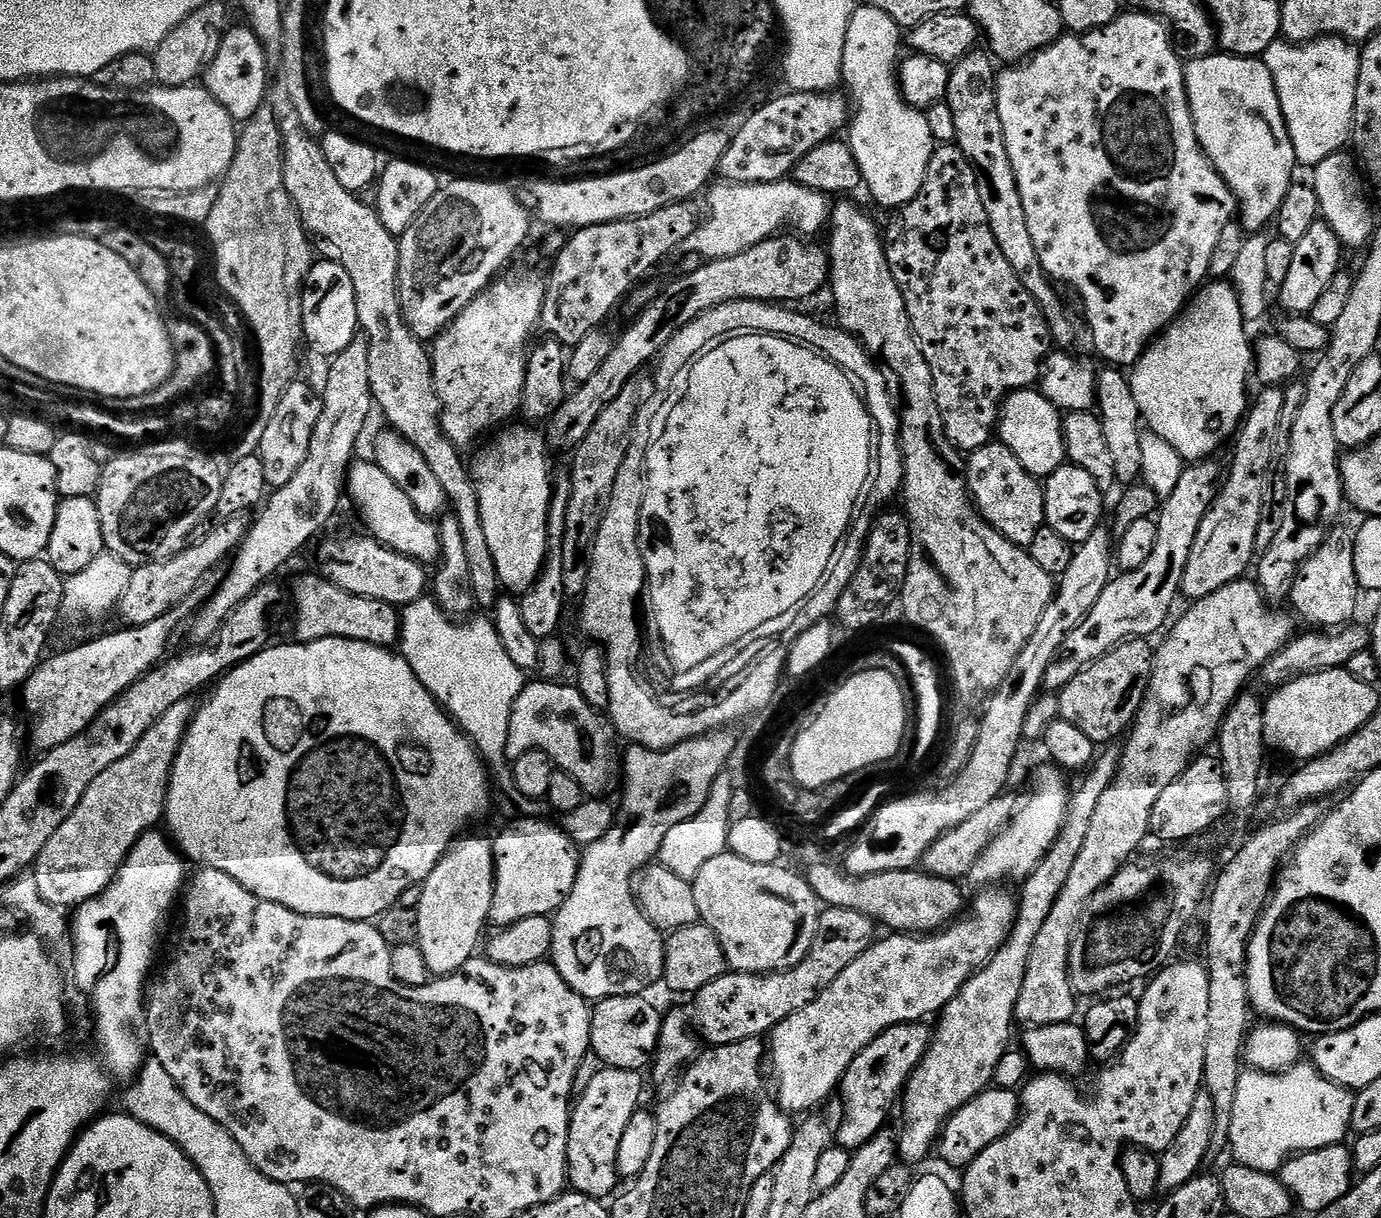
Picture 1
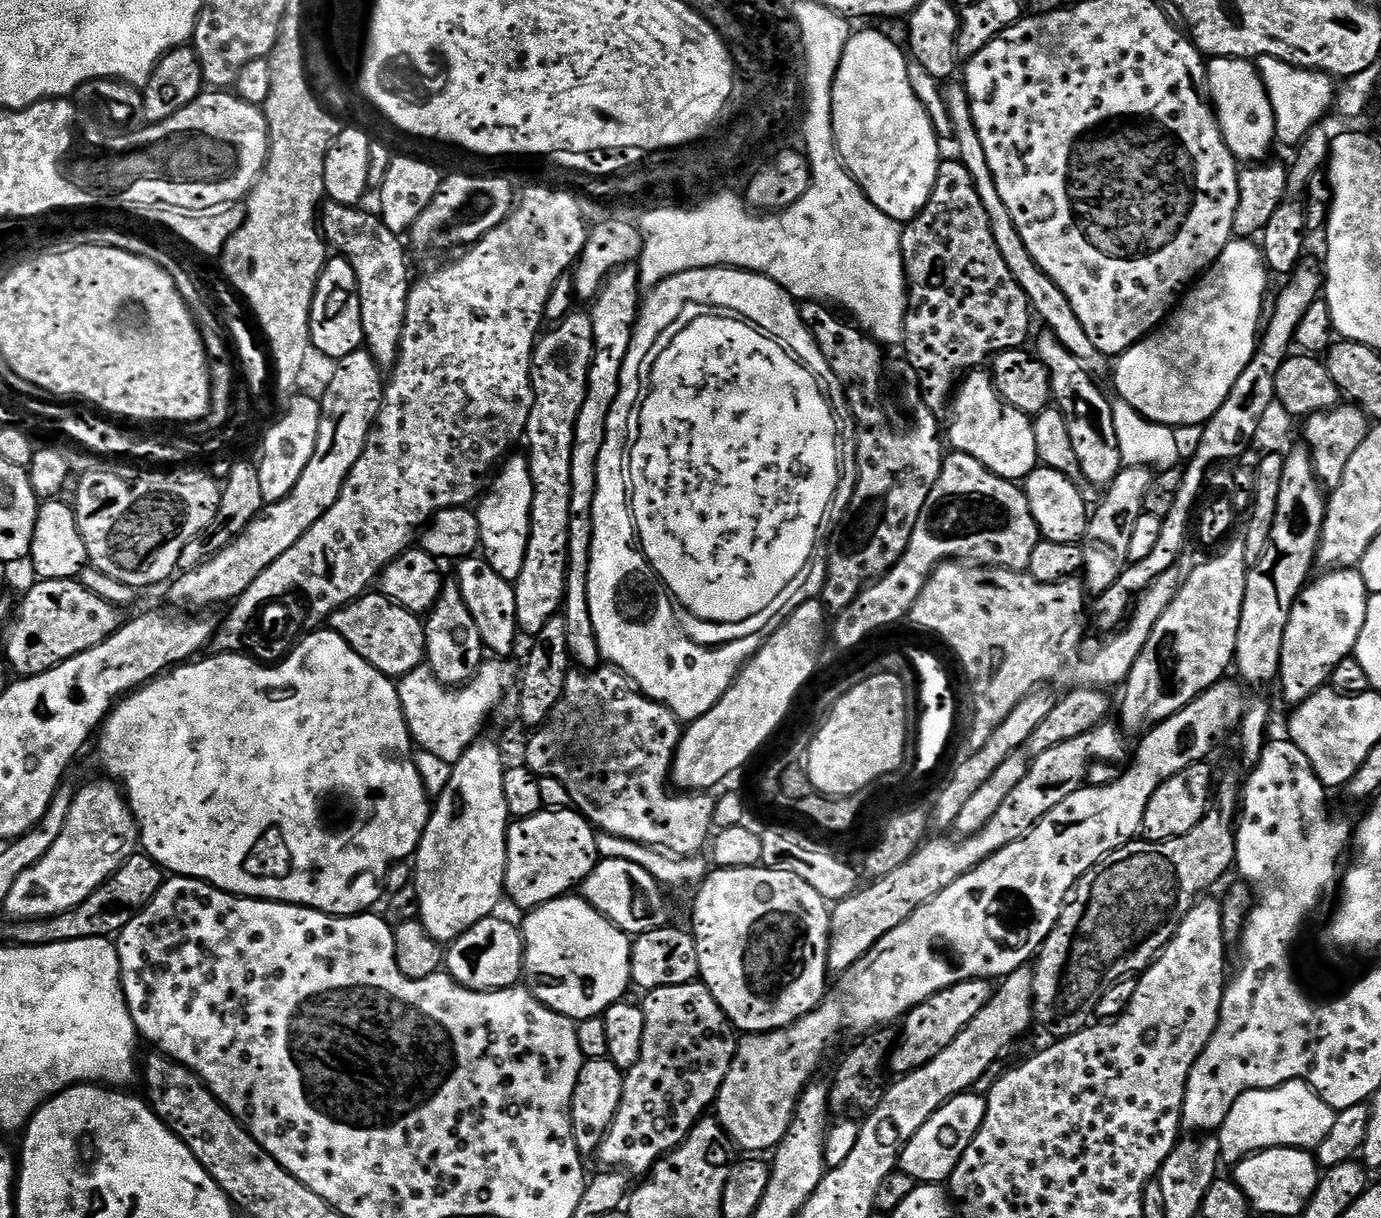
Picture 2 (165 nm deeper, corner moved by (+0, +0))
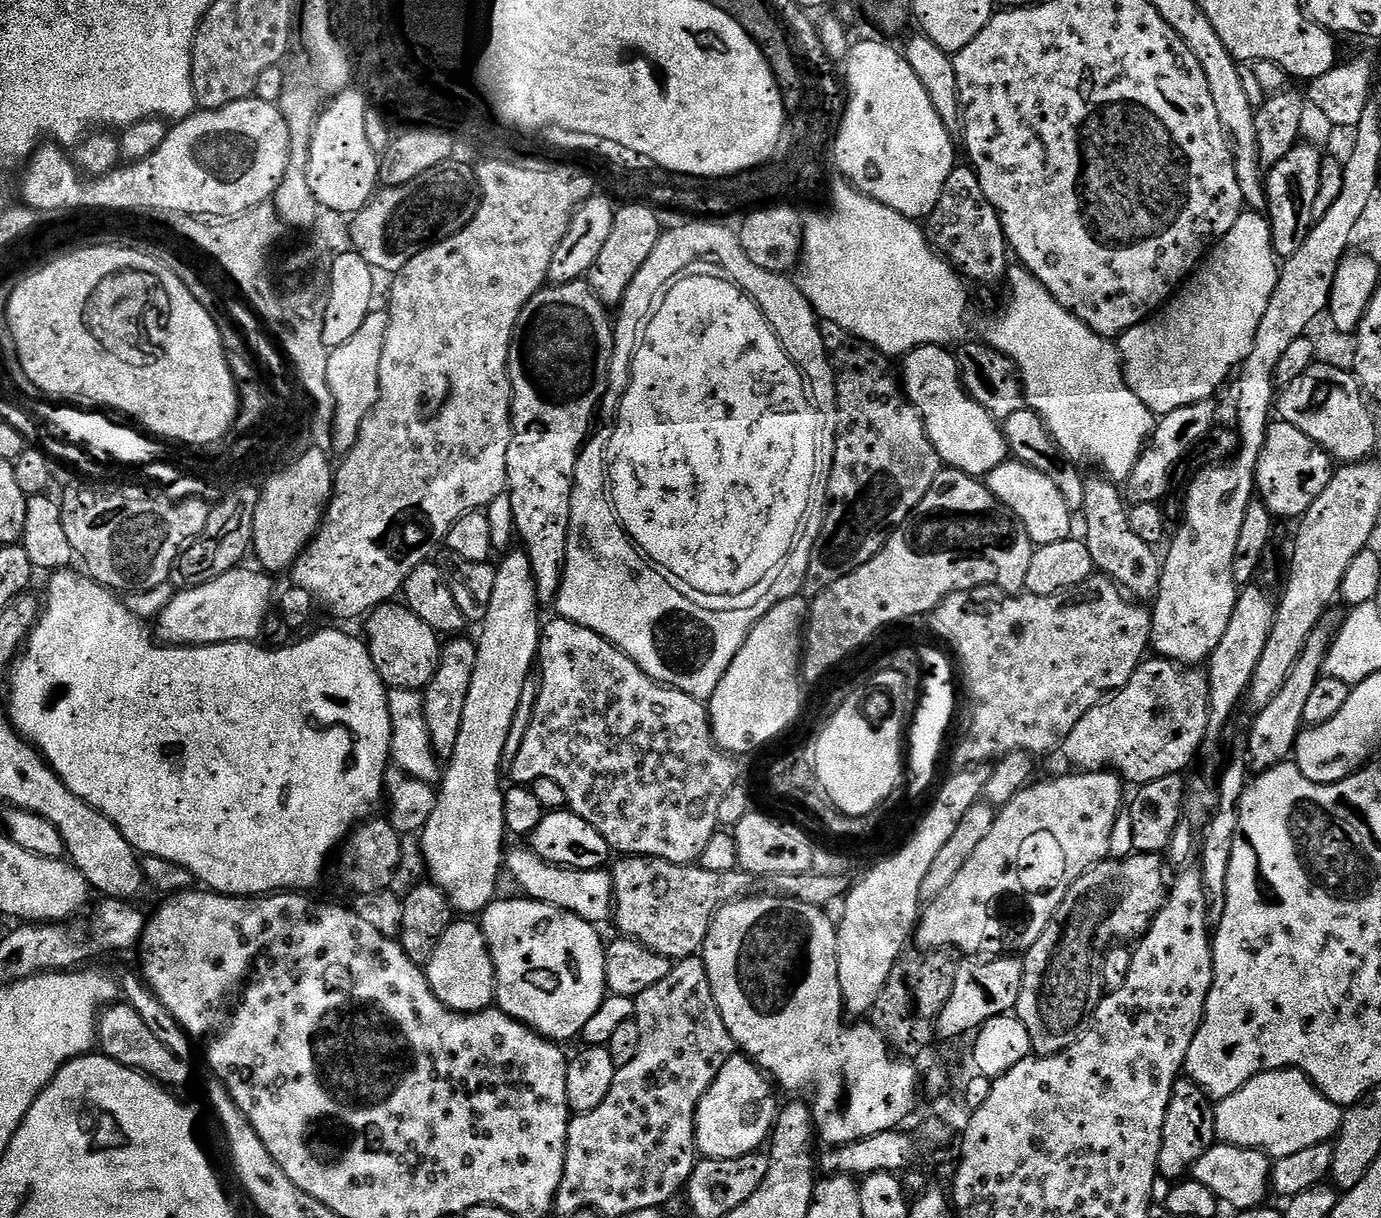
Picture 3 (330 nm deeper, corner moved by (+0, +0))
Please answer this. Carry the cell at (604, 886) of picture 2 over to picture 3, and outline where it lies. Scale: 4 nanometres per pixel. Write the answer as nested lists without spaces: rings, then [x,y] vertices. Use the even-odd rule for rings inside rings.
[[[531,847],[516,848],[507,853],[506,872],[516,879],[523,895],[530,900],[537,900],[560,908],[563,912],[572,912],[586,922],[600,926],[604,919],[614,912],[614,897],[612,894],[612,873],[608,870],[595,868],[577,872],[575,868],[559,868],[557,864],[547,864]]]

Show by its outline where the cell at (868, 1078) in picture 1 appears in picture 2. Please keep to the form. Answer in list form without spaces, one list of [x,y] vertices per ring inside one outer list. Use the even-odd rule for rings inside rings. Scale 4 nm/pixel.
[[[967,980],[926,998],[926,1002],[912,1009],[899,1025],[900,1036],[898,1032],[890,1057],[891,1071],[896,1071],[896,1074],[913,1072],[926,1066],[926,1062],[938,1058],[938,1054],[942,1054],[942,1050],[946,1050],[946,1046],[950,1046],[950,1042],[954,1042],[954,1038],[958,1038],[958,1034],[962,1034],[970,1022],[974,1022],[974,1014],[978,1014],[978,1010],[990,1002],[993,991],[989,981]]]

